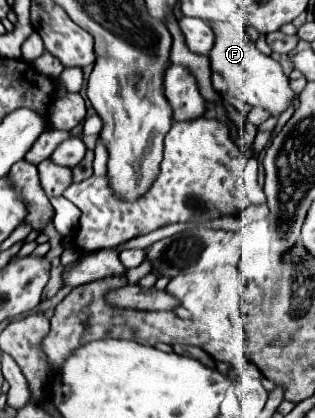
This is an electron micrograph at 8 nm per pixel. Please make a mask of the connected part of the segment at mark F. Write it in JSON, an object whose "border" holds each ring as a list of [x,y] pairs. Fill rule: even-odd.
{"border":[[[208,20],[208,26],[216,36],[212,50],[208,52],[210,68],[212,72],[222,74],[226,80],[234,80],[236,96],[240,100],[244,100],[250,106],[260,106],[268,110],[272,116],[280,116],[288,106],[294,104],[296,94],[288,86],[288,78],[282,72],[282,66],[272,56],[264,56],[250,40],[246,30],[236,30],[228,22],[216,22],[216,20]]]}

